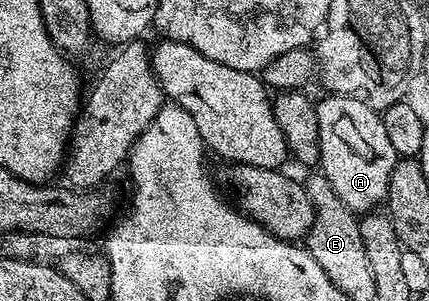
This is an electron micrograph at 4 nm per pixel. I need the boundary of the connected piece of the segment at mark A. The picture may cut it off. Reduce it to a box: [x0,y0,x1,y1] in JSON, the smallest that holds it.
[316,93,399,211]

